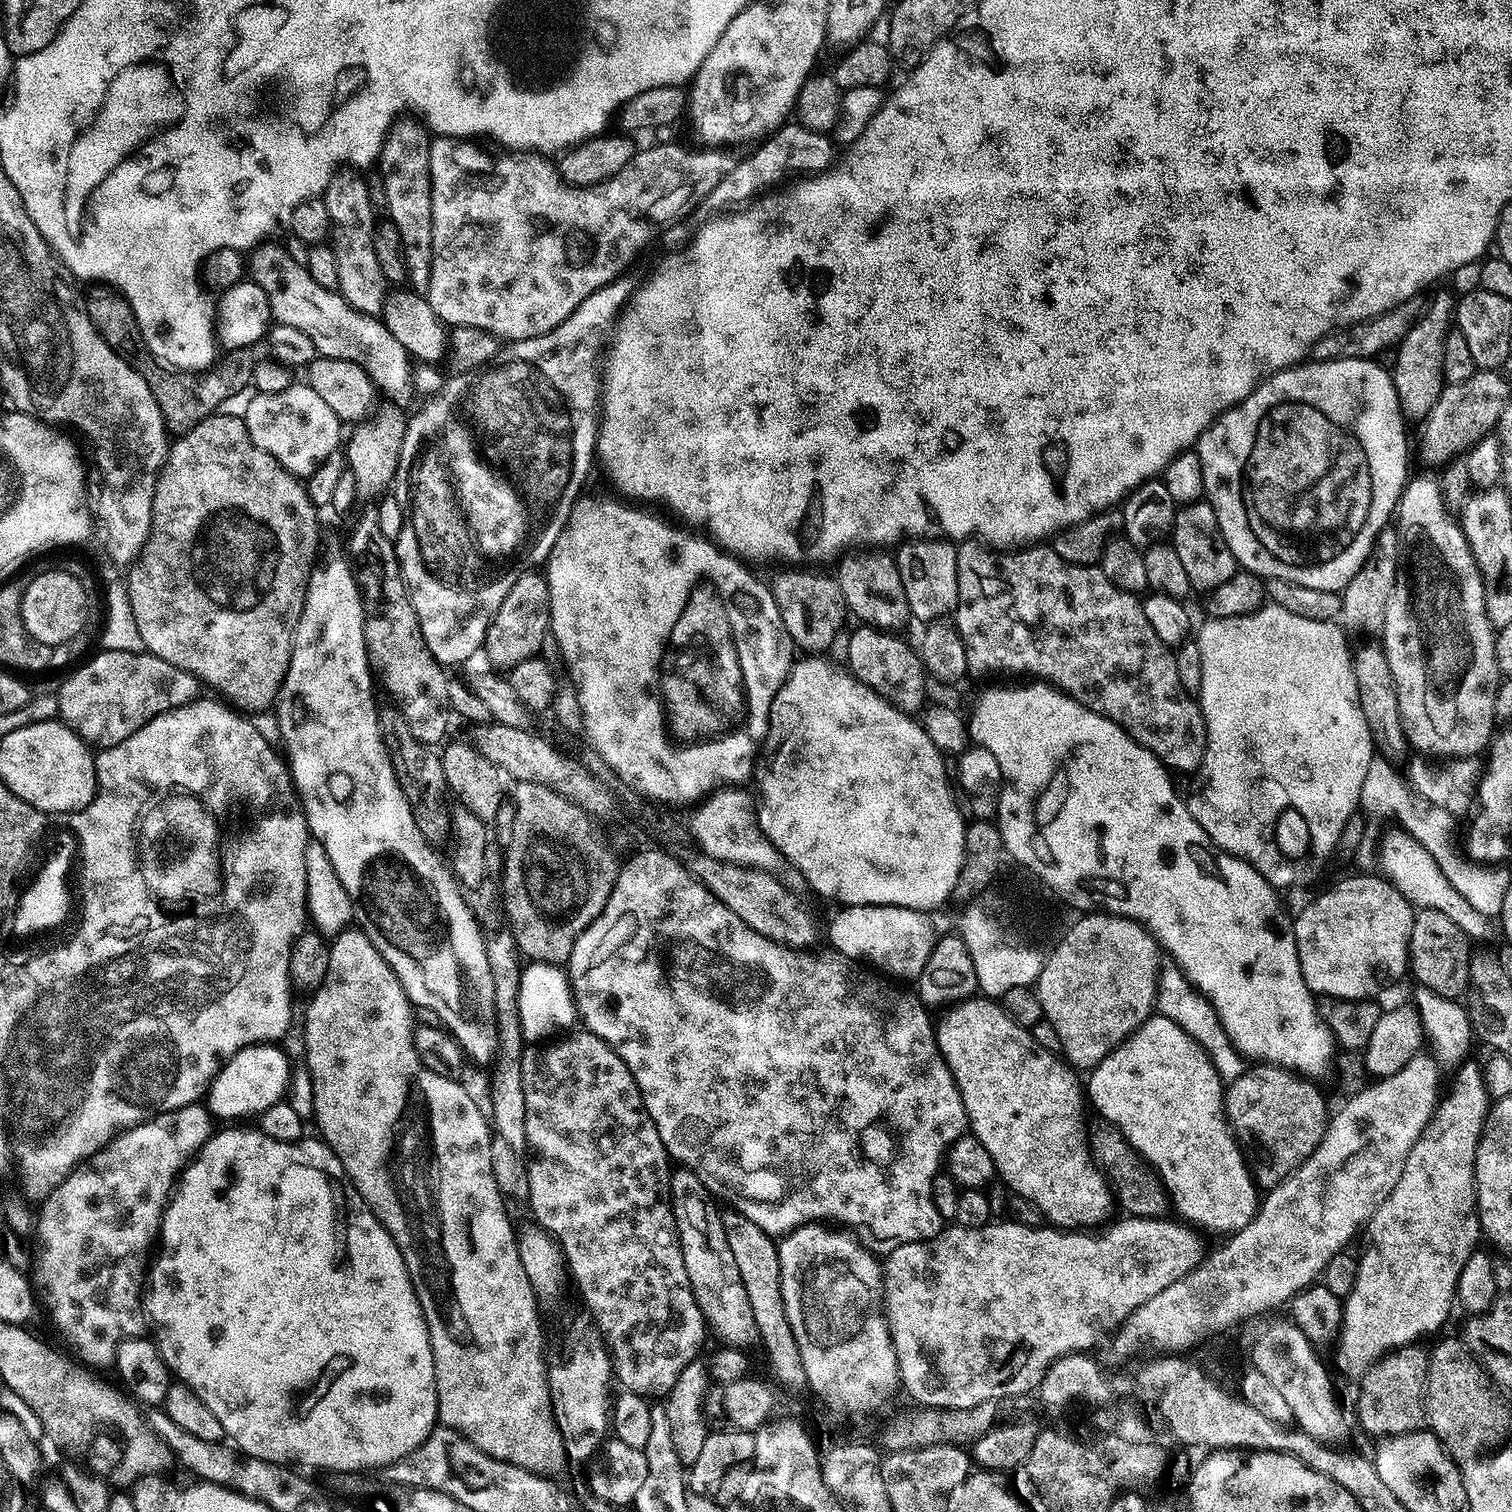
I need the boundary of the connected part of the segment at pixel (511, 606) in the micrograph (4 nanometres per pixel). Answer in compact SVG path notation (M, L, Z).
M524 572L522 578L514 582L510 594L502 598L502 606L498 606L498 614L494 614L486 630L482 652L488 655L487 663L493 669L509 670L535 657L539 653L542 636L550 631L550 590L547 579L541 573L539 576L538 572Z

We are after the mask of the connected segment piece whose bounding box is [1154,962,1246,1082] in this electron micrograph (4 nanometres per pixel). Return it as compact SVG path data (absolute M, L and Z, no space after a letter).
M1174 962L1161 963L1156 977L1154 1008L1159 1015L1170 1018L1170 1022L1182 1026L1182 1030L1186 1030L1186 1034L1190 1034L1190 1038L1194 1038L1194 1042L1198 1042L1198 1046L1202 1050L1206 1050L1206 1054L1210 1058L1214 1070L1218 1070L1221 1080L1231 1082L1242 1078L1246 1067L1245 1056L1237 1050L1234 1042L1230 1042L1212 1003L1185 978L1183 970Z

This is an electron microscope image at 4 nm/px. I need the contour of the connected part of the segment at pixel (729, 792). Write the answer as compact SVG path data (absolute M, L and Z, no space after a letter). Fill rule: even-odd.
M740 786L718 790L695 809L697 812L692 816L690 832L695 843L696 840L700 843L703 855L712 856L715 860L729 860L732 864L756 866L761 863L759 860L764 852L773 851L773 842L765 835L758 819L757 805L744 791Z

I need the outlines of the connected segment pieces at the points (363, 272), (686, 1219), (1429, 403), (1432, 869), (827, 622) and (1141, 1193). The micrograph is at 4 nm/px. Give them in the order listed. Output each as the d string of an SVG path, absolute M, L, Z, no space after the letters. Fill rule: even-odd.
M356 170L340 172L328 180L322 199L328 211L330 225L330 247L334 262L338 262L338 291L350 306L366 316L379 317L386 298L386 281L374 254L374 230L378 223L372 217L372 200L368 197L368 186Z
M680 1166L675 1169L670 1178L670 1194L672 1217L676 1220L676 1235L680 1238L682 1258L686 1262L686 1274L690 1278L692 1293L696 1304L702 1310L704 1323L721 1336L728 1346L744 1346L742 1344L757 1343L754 1310L750 1310L750 1298L746 1298L746 1286L742 1286L742 1274L738 1274L738 1265L734 1262L734 1254L730 1251L730 1242L726 1242L726 1230L722 1230L722 1211L717 1197L690 1169Z
M1444 292L1438 293L1436 301L1427 305L1426 311L1417 320L1416 325L1396 348L1398 362L1391 373L1392 381L1394 390L1398 394L1400 410L1409 421L1423 422L1427 420L1434 402L1438 402L1438 398L1442 394L1446 383L1442 370L1442 350L1444 349L1444 338L1449 331L1453 316L1453 297L1448 297Z
M1396 830L1381 838L1380 868L1386 879L1417 909L1429 908L1446 914L1446 918L1458 922L1458 926L1470 938L1476 938L1483 930L1486 917L1450 884L1431 854L1410 833Z
M784 570L784 573L781 574L780 577L777 578L776 581L771 581L770 587L772 589L772 596L776 600L776 605L778 606L778 610L782 614L782 622L786 626L786 630L788 631L788 636L792 639L793 645L797 649L805 648L805 653L808 654L824 654L829 651L829 648L834 642L834 638L837 637L838 633L846 628L846 623L844 623L844 619L849 619L850 613L848 607L846 606L846 602L842 598L842 590L840 589L840 581L839 579L833 578L832 580L828 576L819 576L819 571L816 570Z
M1100 1118L1091 1125L1090 1143L1096 1161L1104 1169L1115 1197L1124 1203L1129 1217L1143 1216L1145 1218L1164 1218L1170 1212L1169 1190L1155 1168L1145 1160L1144 1155L1120 1133L1120 1129L1107 1120ZM1169 1208L1169 1212L1168 1212Z

